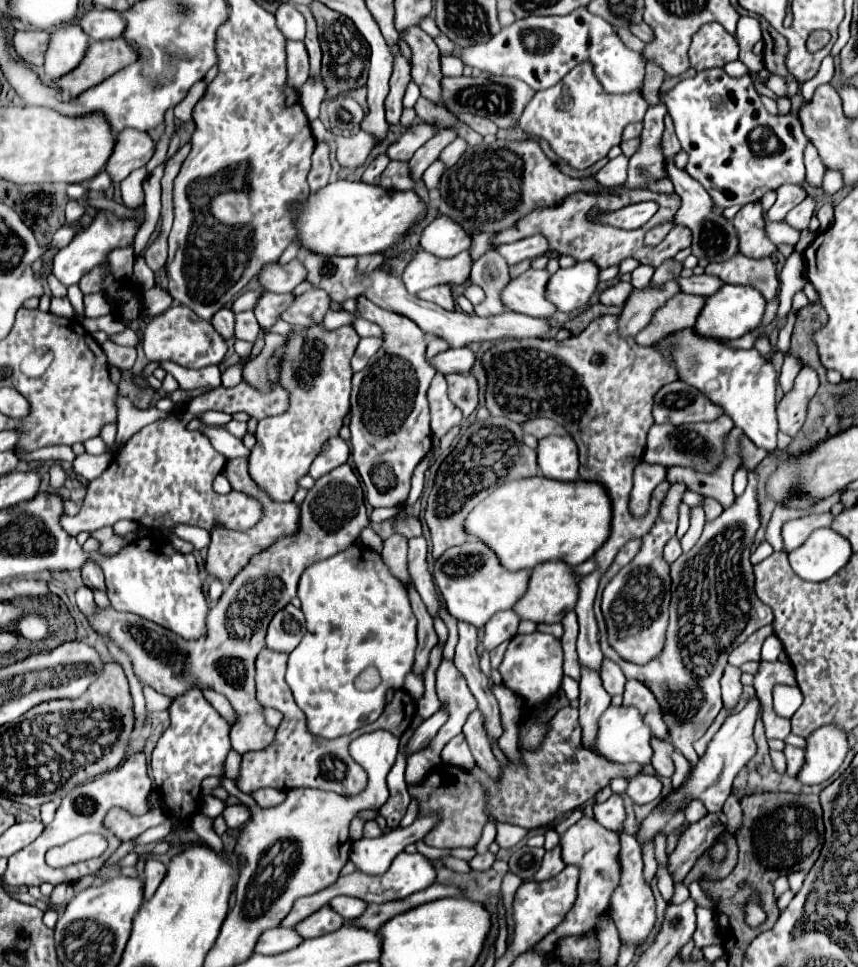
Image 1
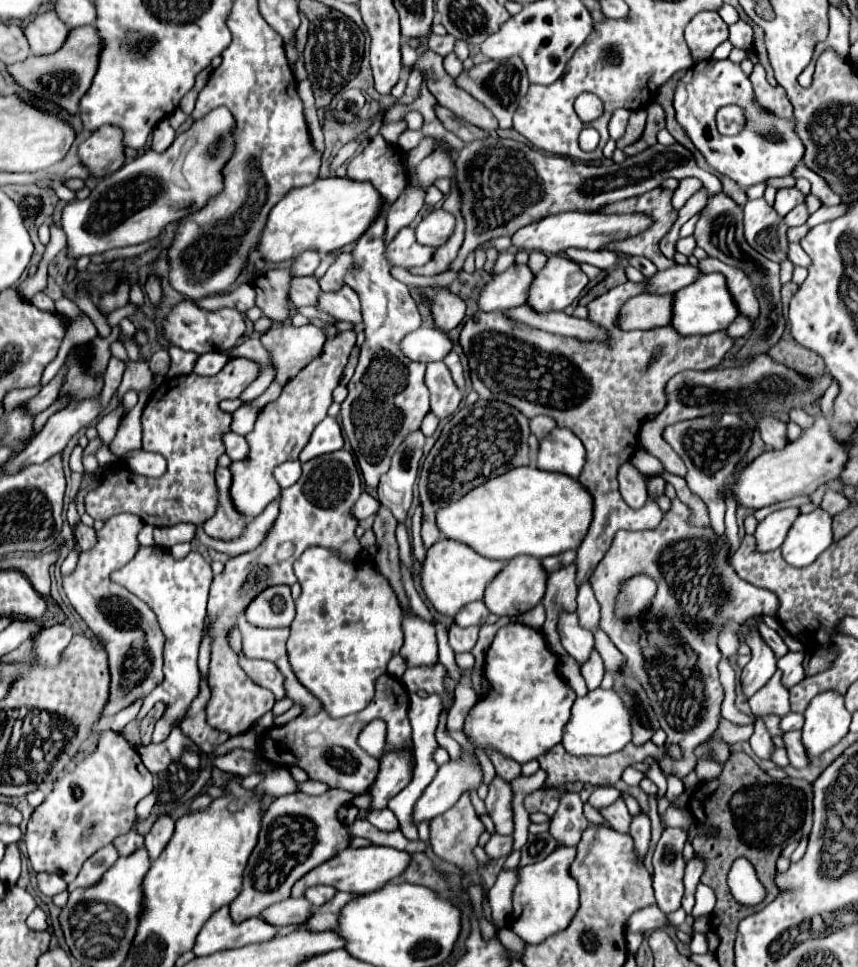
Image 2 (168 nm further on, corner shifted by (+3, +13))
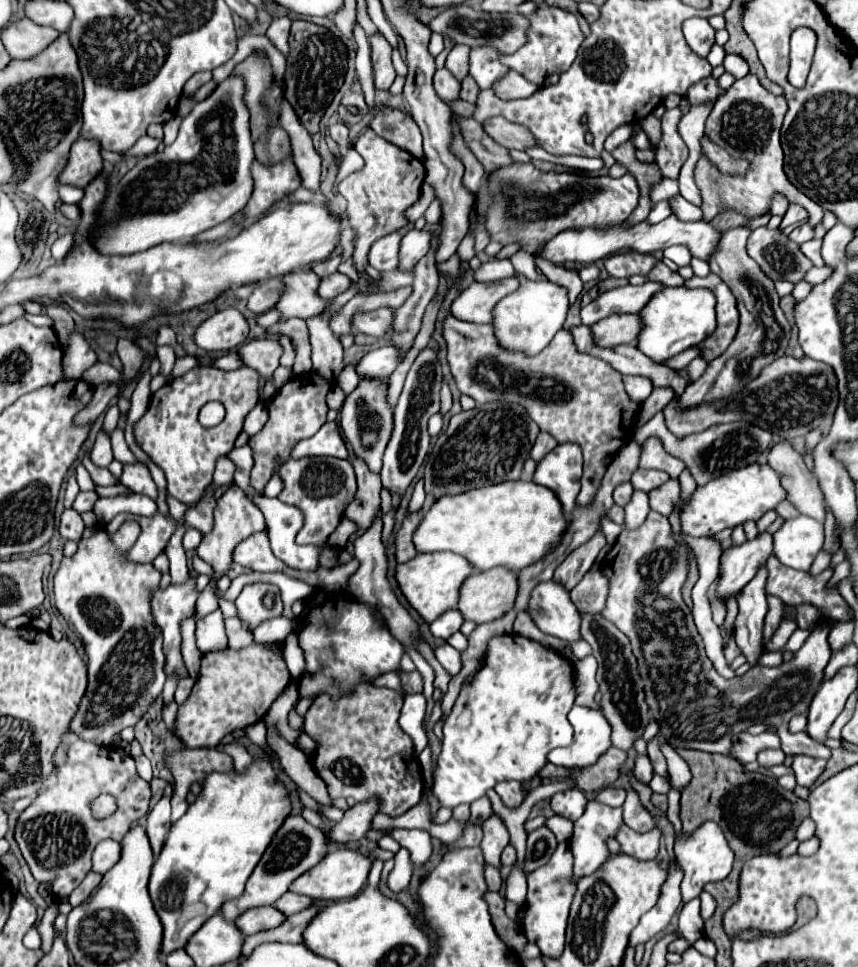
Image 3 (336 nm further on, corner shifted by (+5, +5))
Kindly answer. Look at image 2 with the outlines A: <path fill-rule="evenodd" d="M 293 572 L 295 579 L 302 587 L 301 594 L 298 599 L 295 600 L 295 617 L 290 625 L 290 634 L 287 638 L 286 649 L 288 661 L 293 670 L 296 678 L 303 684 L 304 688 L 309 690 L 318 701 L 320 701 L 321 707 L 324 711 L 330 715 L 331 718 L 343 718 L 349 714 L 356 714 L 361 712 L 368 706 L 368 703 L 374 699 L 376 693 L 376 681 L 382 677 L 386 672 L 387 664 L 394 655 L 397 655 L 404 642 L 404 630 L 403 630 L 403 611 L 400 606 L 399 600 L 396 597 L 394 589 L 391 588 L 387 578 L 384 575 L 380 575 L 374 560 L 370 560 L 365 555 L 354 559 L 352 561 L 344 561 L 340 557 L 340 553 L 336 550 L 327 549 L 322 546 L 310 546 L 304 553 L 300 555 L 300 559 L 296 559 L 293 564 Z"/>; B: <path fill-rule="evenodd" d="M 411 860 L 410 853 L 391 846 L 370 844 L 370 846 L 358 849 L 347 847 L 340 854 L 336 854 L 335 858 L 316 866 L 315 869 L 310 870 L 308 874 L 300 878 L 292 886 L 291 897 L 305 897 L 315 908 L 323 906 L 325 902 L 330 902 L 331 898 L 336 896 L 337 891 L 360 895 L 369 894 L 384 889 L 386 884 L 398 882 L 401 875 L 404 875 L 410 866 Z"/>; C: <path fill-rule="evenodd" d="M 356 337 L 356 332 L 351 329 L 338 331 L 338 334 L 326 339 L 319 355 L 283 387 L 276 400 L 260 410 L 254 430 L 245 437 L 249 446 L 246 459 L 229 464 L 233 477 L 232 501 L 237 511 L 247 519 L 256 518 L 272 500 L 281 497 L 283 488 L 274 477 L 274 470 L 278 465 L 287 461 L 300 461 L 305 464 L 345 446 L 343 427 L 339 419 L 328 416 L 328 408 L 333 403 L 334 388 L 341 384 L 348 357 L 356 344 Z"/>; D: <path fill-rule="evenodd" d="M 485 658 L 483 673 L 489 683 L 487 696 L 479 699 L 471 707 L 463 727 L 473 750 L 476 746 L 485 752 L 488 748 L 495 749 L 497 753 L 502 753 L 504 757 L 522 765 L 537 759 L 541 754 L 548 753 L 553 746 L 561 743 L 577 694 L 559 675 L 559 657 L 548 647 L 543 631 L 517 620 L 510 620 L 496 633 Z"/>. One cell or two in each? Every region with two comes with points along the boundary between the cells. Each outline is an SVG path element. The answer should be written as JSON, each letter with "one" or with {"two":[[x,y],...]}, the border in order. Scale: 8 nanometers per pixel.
{"A":"one","B":{"two":[[336,891],[330,885],[316,884],[310,886],[304,892],[304,896]]},"C":{"two":[[327,414],[311,431],[308,441],[299,453],[299,460]]},"D":"one"}

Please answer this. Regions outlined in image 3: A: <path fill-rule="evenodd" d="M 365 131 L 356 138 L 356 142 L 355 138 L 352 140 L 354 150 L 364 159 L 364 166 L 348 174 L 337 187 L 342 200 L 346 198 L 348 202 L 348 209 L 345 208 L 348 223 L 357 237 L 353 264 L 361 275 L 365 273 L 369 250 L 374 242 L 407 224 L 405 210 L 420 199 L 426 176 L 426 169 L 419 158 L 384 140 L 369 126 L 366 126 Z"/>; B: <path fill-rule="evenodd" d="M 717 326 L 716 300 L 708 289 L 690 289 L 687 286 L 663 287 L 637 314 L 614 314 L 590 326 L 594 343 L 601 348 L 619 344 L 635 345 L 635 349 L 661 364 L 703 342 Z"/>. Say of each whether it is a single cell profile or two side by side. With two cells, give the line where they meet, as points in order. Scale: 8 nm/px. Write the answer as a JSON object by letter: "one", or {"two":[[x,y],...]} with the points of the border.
{"A":"one","B":{"two":[[637,314],[640,318],[641,327],[634,340],[635,344]]}}

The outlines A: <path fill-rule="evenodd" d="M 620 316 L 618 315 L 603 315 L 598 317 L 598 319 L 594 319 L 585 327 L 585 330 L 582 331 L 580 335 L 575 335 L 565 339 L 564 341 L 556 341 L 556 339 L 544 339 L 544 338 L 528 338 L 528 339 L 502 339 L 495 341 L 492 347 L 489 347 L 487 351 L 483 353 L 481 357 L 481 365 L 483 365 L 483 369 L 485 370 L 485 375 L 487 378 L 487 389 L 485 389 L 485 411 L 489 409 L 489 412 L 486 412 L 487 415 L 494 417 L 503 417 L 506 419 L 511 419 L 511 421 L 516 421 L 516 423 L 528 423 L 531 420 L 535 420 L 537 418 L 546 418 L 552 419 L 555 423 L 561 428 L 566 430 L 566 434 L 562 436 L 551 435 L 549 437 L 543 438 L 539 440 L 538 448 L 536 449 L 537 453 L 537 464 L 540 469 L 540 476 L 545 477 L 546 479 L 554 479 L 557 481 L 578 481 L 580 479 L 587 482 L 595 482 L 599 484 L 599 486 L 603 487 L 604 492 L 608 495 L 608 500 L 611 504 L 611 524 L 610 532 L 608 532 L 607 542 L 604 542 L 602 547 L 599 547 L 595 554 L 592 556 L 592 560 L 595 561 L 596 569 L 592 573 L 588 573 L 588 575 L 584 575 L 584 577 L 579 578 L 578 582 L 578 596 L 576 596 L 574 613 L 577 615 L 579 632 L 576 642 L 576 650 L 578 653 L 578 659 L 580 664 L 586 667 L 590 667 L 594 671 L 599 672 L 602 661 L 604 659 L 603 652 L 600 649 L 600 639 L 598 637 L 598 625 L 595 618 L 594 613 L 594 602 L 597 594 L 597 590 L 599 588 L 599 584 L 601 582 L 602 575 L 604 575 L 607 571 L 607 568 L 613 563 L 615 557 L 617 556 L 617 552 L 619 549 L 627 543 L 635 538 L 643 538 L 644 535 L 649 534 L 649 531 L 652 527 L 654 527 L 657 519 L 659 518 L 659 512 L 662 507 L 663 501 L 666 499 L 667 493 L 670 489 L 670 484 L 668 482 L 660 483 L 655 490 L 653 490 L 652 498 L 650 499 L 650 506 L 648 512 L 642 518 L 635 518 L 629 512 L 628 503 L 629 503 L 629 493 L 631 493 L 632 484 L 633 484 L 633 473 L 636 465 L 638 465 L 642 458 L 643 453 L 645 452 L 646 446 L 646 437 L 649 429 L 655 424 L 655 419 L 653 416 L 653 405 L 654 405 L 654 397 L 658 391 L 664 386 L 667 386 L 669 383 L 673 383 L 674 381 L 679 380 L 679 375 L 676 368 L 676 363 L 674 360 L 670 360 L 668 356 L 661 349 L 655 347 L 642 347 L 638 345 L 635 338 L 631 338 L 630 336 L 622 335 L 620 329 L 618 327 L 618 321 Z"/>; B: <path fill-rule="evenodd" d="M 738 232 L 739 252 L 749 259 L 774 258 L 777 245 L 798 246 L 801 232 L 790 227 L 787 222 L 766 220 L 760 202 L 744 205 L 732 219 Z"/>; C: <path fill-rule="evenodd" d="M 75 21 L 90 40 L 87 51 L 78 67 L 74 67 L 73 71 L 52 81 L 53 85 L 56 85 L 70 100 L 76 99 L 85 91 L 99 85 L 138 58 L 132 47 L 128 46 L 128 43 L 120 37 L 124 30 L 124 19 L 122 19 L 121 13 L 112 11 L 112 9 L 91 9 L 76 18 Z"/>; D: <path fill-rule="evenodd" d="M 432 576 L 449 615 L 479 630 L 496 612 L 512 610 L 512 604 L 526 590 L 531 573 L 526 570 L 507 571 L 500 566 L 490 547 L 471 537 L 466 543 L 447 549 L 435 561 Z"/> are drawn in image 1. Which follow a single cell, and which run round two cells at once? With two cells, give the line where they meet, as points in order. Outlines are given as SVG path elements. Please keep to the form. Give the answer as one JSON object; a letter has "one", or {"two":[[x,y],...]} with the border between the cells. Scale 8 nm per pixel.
{"A":{"two":[[566,434],[572,439],[577,448],[578,474],[581,478]]},"B":{"two":[[766,220],[766,234],[776,245]]},"C":{"two":[[119,37],[104,39],[90,40]]},"D":"one"}

